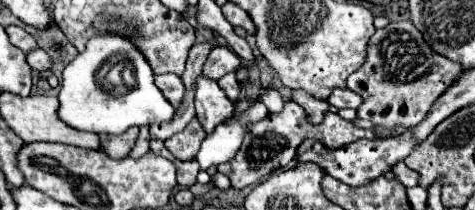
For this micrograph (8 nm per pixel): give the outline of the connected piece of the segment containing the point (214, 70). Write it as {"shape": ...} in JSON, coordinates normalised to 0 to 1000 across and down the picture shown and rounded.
{"shape":[[[453,224],[427,310],[427,357],[457,386],[478,348],[499,338],[503,310],[507,310],[507,281],[482,224]]]}

